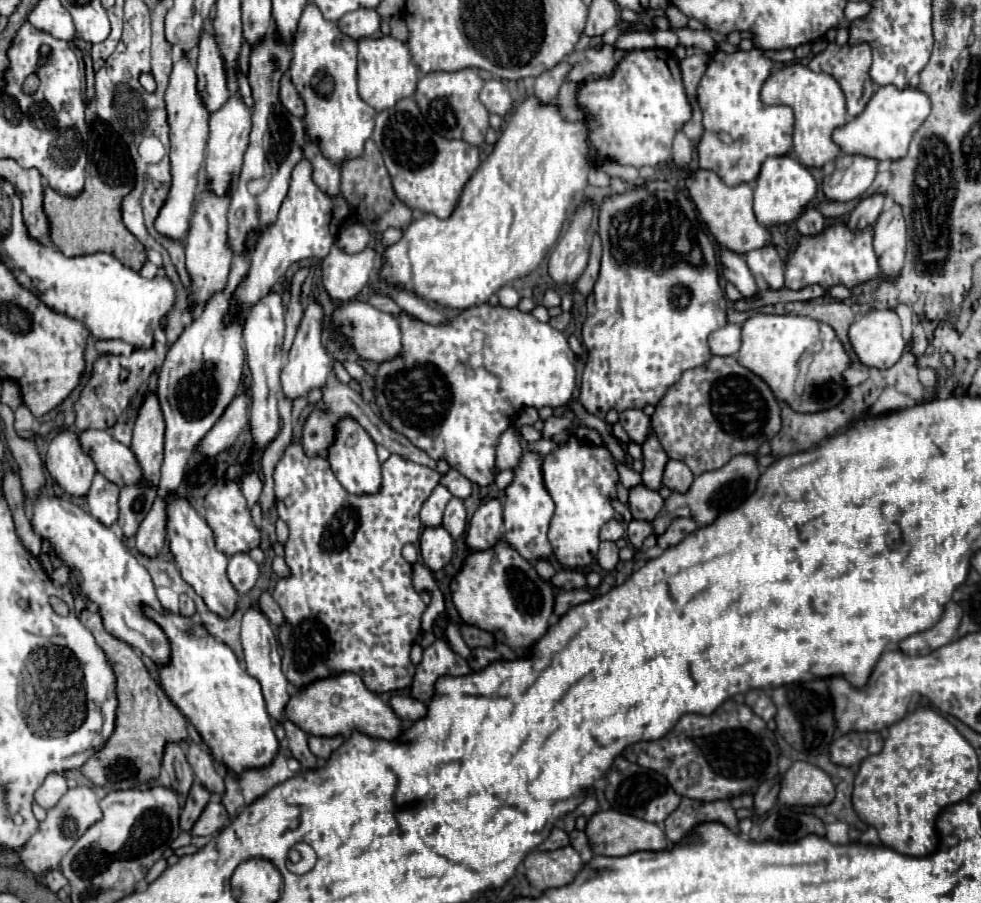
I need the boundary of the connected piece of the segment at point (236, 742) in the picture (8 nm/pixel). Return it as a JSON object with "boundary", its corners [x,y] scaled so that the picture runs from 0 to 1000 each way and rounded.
{"boundary":[[[148,672],[148,681],[154,683],[160,692],[164,692],[164,697],[168,699],[168,703],[172,705],[172,712],[174,712],[174,736],[162,739],[164,759],[166,759],[170,772],[182,783],[182,787],[205,812],[207,821],[215,829],[217,843],[227,847],[227,849],[231,849],[238,858],[246,858],[248,854],[256,854],[256,852],[274,849],[280,843],[280,838],[282,838],[284,821],[282,821],[282,816],[278,812],[276,794],[272,790],[264,754],[260,750],[256,750],[244,736],[240,723],[229,712],[219,710],[211,701],[211,697],[207,692],[199,690],[197,685],[193,685],[189,681],[176,681],[172,677],[158,679],[152,672]]]}

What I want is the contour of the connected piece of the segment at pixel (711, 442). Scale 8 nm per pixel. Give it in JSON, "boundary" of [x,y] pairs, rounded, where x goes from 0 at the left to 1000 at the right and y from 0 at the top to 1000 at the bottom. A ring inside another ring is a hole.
{"boundary":[[[725,395],[719,406],[702,409],[668,449],[666,480],[682,508],[700,513],[715,526],[737,517],[749,504],[770,504],[776,491],[786,488],[796,475],[796,451],[784,426],[753,404],[749,395]]]}

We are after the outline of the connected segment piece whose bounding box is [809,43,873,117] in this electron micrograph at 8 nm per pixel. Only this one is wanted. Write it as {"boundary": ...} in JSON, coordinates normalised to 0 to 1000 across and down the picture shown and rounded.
{"boundary":[[[845,48],[841,56],[837,56],[825,68],[827,79],[843,81],[857,94],[867,130],[876,127],[884,116],[884,112],[880,112],[882,94],[890,94],[886,85],[886,74],[888,74],[888,54],[884,48],[880,50]]]}

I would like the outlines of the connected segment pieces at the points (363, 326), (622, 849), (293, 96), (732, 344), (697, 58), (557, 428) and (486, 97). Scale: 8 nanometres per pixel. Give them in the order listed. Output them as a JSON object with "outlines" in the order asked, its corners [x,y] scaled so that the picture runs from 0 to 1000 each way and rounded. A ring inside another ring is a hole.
{"outlines":[[[[354,333],[346,338],[337,349],[335,364],[344,367],[350,382],[356,382],[368,398],[388,402],[403,398],[409,391],[409,367],[405,351],[399,347],[390,347],[372,333]]],[[[627,896],[604,900],[598,909],[596,922],[600,927],[600,938],[609,947],[633,949],[633,947],[641,947],[647,942],[676,942],[676,940],[680,940],[680,927],[672,914],[643,905],[639,900],[631,900]]],[[[288,83],[288,85],[286,85],[286,94],[284,94],[284,110],[286,110],[288,118],[291,118],[297,127],[301,127],[301,130],[307,130],[307,132],[309,132],[309,127],[311,127],[311,116],[309,116],[309,112],[307,112],[307,107],[305,107],[305,103],[303,103],[301,94],[297,92],[297,87],[295,87],[293,83]]],[[[739,360],[731,364],[723,373],[723,386],[727,393],[751,393],[755,384],[755,362],[753,360]]],[[[710,56],[708,61],[704,61],[692,70],[694,83],[696,83],[696,94],[698,94],[702,110],[708,110],[708,99],[710,99],[710,92],[715,90],[715,85],[721,76],[721,68],[723,68],[723,61]]],[[[576,457],[574,462],[560,462],[554,473],[554,486],[562,486],[566,482],[572,482],[584,468],[584,464],[586,464],[584,457]]],[[[511,87],[494,90],[494,94],[490,99],[490,114],[496,118],[498,125],[505,125],[509,130],[519,127],[519,123],[523,121],[521,105]]]]}

